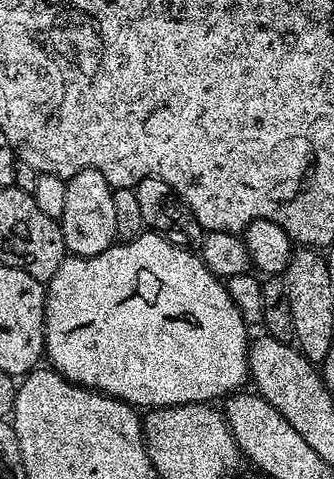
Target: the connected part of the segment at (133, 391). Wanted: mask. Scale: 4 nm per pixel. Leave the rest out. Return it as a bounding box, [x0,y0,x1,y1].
[45,231,249,411]

